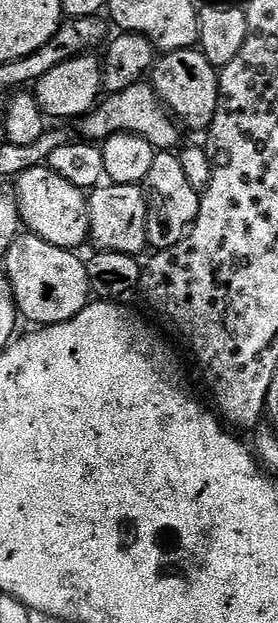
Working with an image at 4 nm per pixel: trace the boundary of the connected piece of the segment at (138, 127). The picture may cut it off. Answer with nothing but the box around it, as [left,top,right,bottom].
[79,81,182,151]

